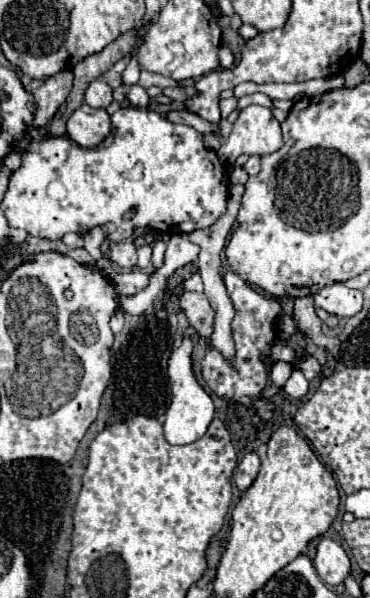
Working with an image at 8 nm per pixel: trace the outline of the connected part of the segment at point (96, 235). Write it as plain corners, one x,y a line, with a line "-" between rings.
97,226
97,228
89,230
83,238
85,238
85,246
83,246
83,248
85,248
95,260
101,260
101,250
99,250
99,246
101,246
101,242
105,240
103,230

